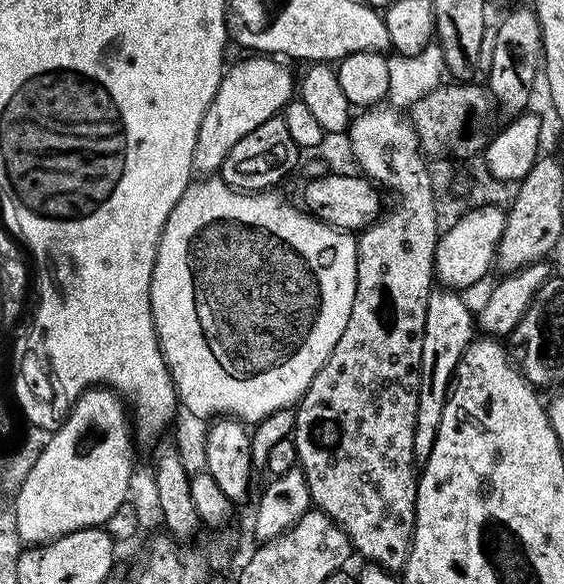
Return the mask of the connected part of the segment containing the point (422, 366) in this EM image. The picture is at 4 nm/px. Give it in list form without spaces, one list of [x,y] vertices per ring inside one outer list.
[[[446,287],[432,292],[425,315],[425,335],[421,347],[419,364],[419,402],[417,403],[417,423],[413,431],[413,451],[416,462],[426,463],[433,451],[437,431],[441,427],[441,415],[447,402],[448,392],[453,384],[455,369],[465,351],[471,346],[477,333],[477,321],[473,309],[462,301],[458,292]]]

